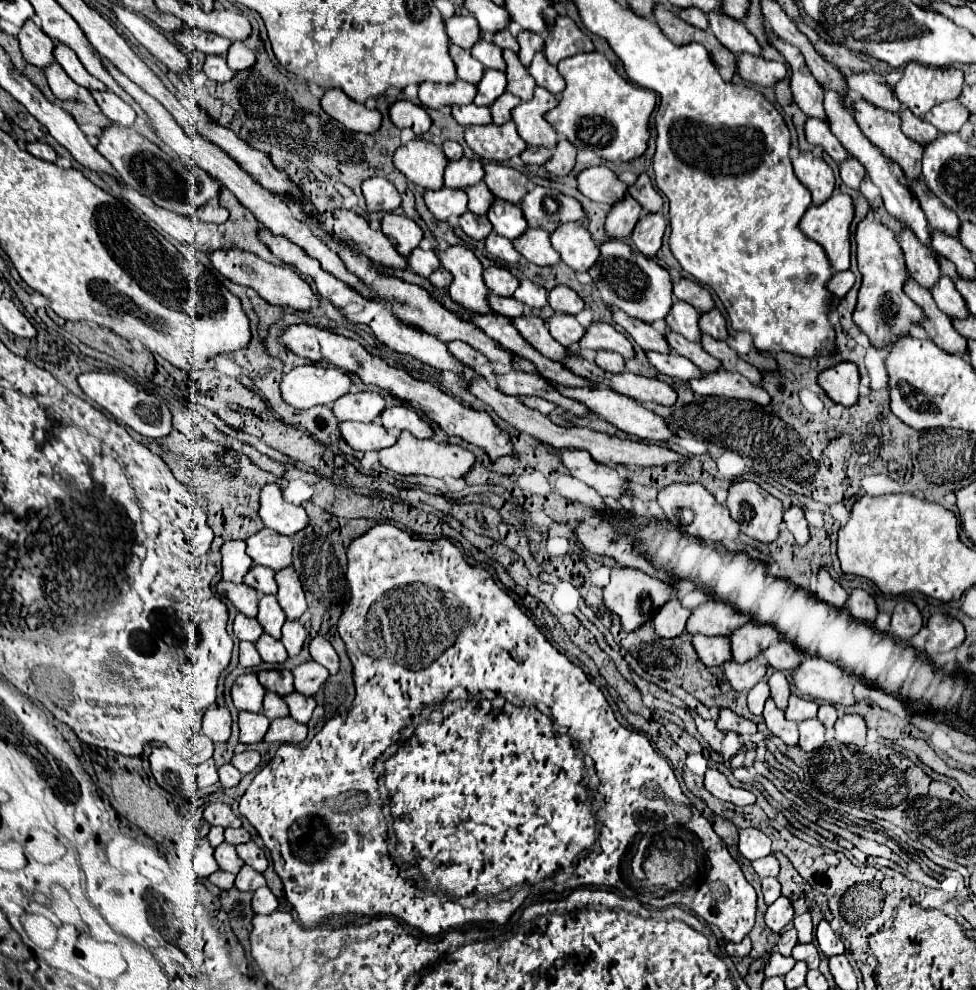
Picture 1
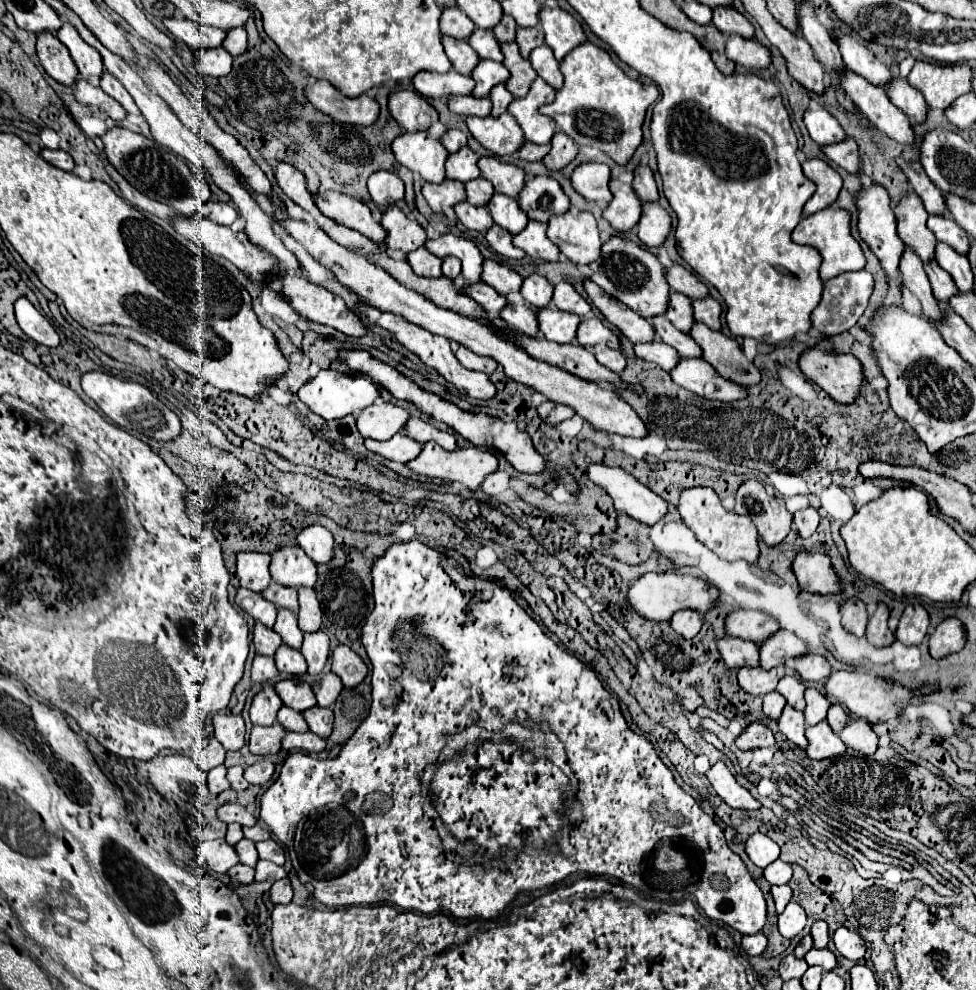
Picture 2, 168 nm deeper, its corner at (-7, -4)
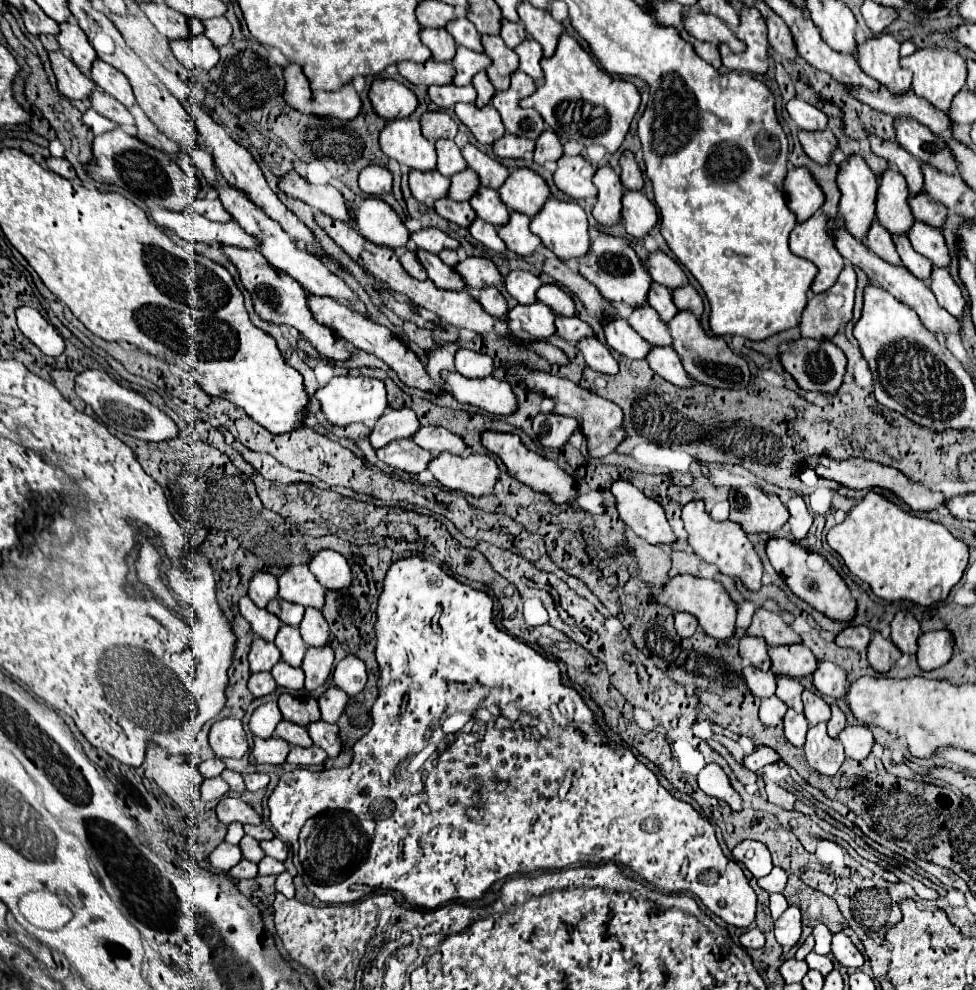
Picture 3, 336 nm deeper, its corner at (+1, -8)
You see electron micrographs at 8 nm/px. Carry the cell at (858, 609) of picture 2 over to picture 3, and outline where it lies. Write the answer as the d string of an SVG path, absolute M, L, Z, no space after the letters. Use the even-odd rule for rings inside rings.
M848 626L836 636L838 646L854 648L858 652L864 652L870 640L872 640L872 630L866 626Z

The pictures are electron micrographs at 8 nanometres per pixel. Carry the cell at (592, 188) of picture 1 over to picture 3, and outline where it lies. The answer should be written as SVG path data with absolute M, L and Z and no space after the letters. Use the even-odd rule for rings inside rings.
M562 156L558 160L558 170L554 172L554 184L572 200L596 198L596 186L592 184L594 174L596 166L582 156Z

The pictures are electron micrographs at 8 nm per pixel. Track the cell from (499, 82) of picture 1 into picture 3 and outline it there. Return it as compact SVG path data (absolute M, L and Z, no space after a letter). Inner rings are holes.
M460 48L456 50L456 60L452 62L456 68L456 76L454 76L454 84L456 86L466 86L472 84L472 78L486 70L490 66L490 60L486 54L478 54L478 52L468 52L468 48Z

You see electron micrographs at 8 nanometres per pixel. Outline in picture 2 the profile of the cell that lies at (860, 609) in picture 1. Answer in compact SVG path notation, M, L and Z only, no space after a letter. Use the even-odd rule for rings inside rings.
M878 604L874 616L868 622L868 630L866 630L866 638L870 644L878 646L878 648L886 648L894 642L894 634L888 628L888 610L886 604Z

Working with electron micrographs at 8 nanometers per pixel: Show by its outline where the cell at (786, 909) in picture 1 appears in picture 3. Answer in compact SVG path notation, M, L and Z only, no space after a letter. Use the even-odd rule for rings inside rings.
M790 906L776 922L774 922L774 934L778 944L788 950L792 948L802 934L802 924L800 924L800 910Z

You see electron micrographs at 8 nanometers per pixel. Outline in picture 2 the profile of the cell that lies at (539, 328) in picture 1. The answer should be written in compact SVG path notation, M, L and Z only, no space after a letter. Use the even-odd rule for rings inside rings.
M510 304L508 308L504 308L504 312L500 312L500 318L518 332L524 332L526 336L538 336L538 322L534 310L530 310L528 306Z

